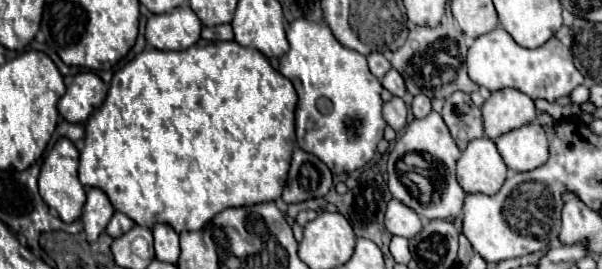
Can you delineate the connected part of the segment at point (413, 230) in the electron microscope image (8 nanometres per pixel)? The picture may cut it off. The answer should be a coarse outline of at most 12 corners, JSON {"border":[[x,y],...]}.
{"border":[[391,199],[385,227],[411,239],[423,223],[411,207]]}

